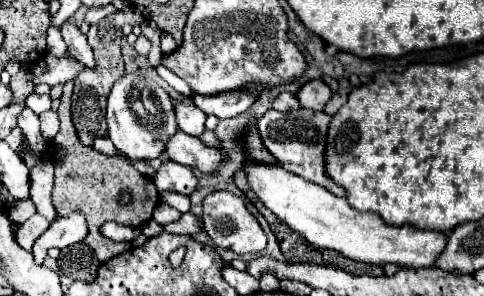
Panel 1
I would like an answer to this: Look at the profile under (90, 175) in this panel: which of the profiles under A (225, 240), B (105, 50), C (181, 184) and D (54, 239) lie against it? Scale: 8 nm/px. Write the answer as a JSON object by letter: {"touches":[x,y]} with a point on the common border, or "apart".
{"A":"apart","B":{"touches":[71,118]},"C":{"touches":[155,185]},"D":{"touches":[85,219]}}

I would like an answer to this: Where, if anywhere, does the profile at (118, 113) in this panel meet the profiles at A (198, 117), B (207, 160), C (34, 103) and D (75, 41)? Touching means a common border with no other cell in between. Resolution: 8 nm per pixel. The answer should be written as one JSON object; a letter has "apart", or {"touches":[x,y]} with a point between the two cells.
{"A":{"touches":[175,116]},"B":{"touches":[168,139]},"C":"apart","D":"apart"}

